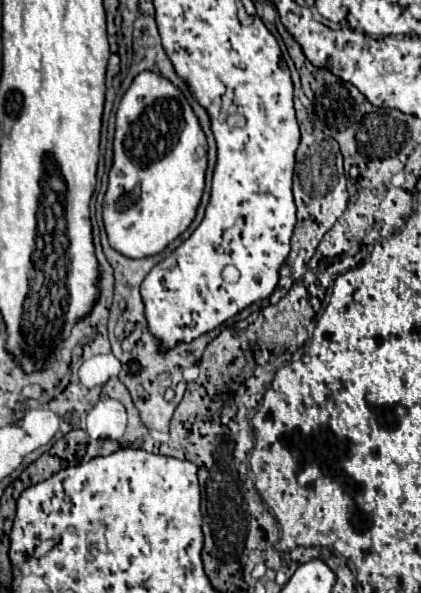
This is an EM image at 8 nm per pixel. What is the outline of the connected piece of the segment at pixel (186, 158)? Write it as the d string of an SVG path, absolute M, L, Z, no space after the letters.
M153 71L139 73L115 117L113 167L103 199L109 245L129 259L161 253L193 221L203 195L207 139L185 95Z

